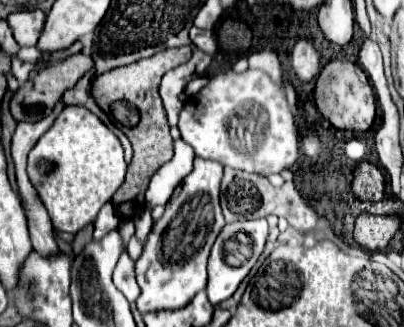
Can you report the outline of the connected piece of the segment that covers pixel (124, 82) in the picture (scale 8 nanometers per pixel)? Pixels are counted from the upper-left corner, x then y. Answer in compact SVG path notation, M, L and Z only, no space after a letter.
M191 47L165 49L161 53L155 53L153 57L139 59L139 61L123 65L123 67L115 67L93 79L91 95L99 107L109 107L109 103L113 103L115 99L125 99L125 101L137 105L137 109L141 113L141 121L137 127L133 127L133 129L123 127L123 133L127 135L127 139L133 145L133 161L127 169L127 177L125 177L123 185L117 189L117 193L113 197L115 205L123 205L129 201L129 205L133 209L141 207L151 175L173 157L173 139L169 135L169 125L165 125L165 111L161 105L161 97L159 97L159 83L167 71L183 65L189 59L191 59Z

